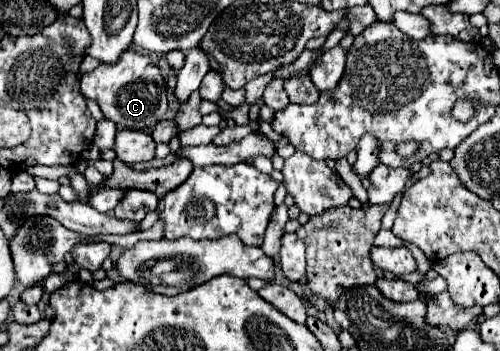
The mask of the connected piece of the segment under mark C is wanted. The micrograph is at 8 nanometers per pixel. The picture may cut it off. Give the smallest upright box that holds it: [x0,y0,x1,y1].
[81,50,167,132]

